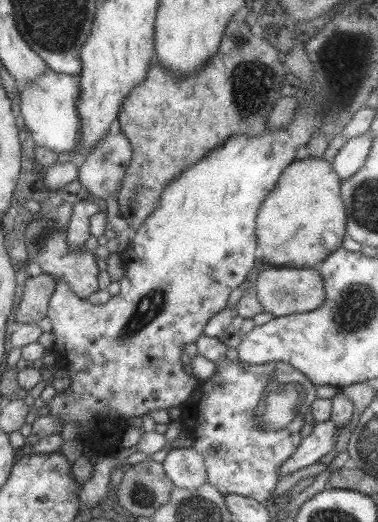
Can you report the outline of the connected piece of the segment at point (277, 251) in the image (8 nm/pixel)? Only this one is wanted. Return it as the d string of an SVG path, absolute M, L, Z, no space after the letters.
M322 157L293 160L262 201L255 235L264 260L273 267L316 268L342 244L347 214L340 200L342 181L334 171L330 160Z

